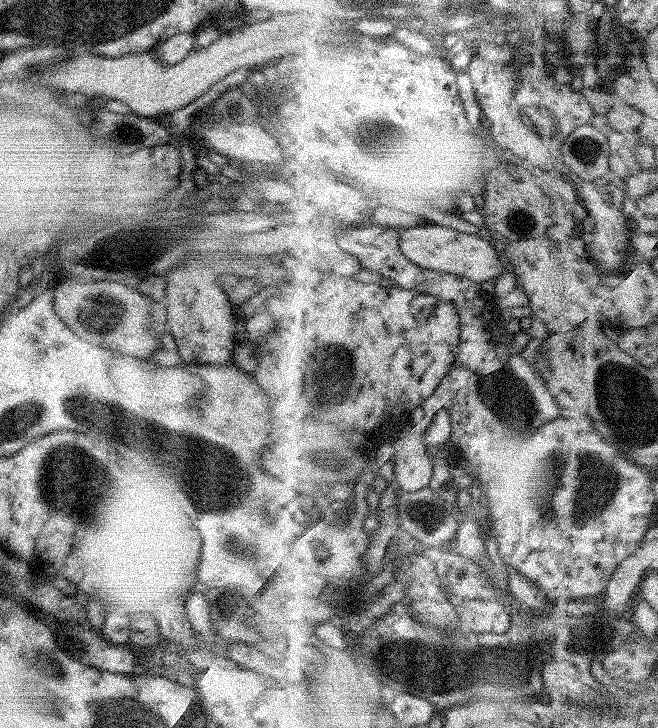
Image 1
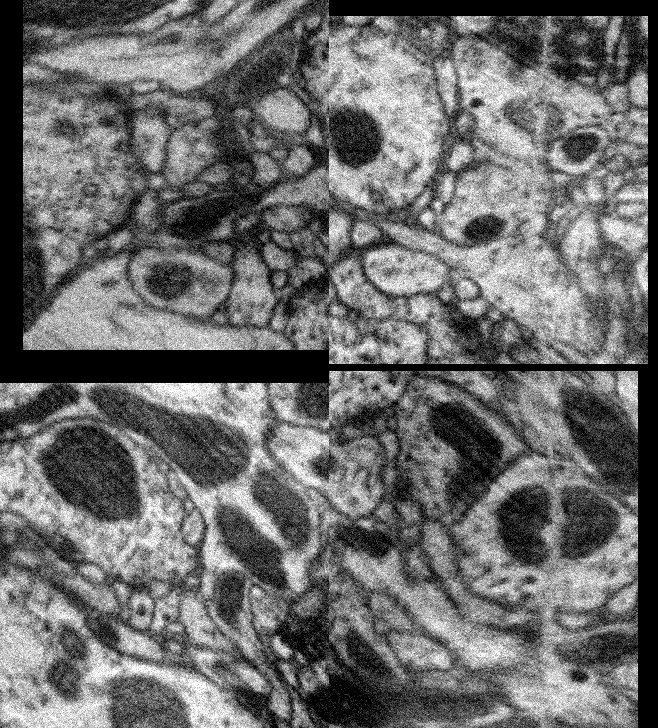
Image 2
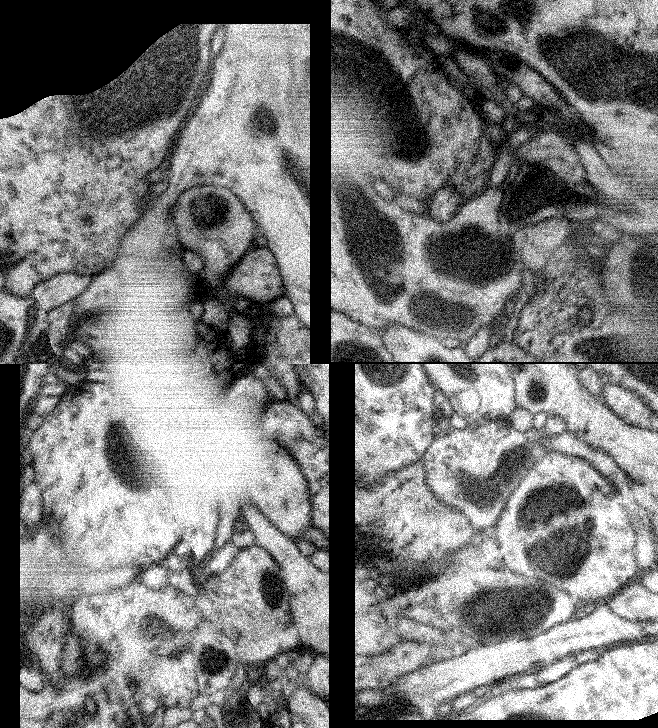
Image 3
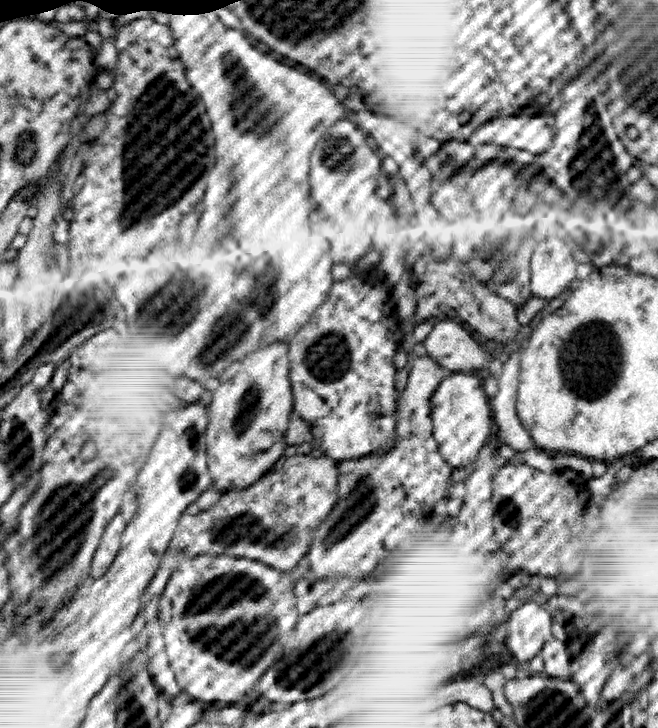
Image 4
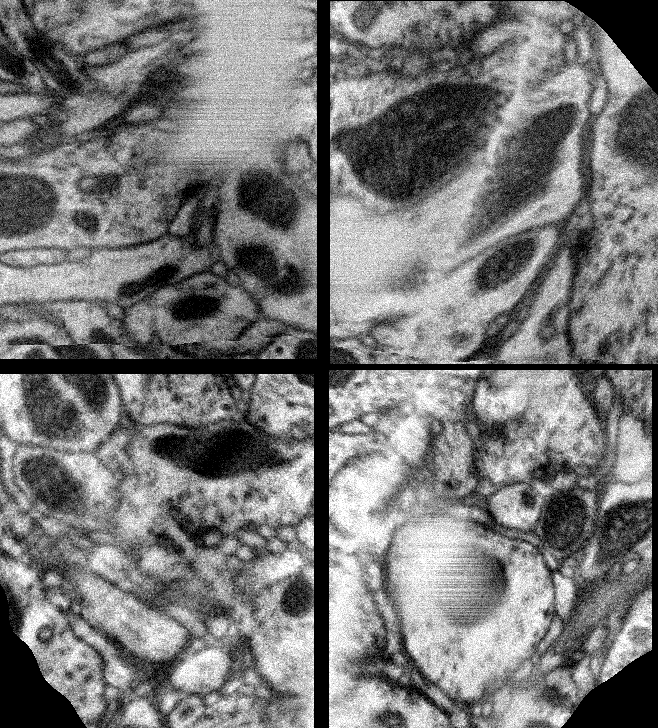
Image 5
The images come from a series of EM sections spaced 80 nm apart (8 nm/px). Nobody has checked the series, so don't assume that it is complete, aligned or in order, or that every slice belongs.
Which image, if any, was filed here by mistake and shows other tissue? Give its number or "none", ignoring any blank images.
none

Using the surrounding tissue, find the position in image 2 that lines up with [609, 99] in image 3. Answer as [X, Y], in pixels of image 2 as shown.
[180, 713]

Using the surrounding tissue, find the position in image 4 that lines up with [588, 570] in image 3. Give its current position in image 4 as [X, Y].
[233, 672]

